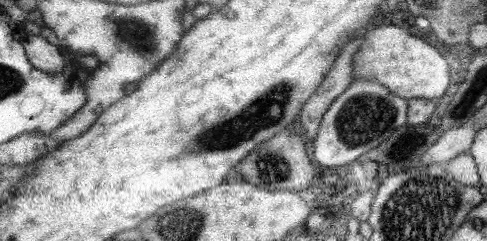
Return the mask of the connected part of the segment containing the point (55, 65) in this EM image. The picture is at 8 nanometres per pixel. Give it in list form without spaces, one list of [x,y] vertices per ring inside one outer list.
[[[26,34],[25,48],[30,63],[40,71],[62,73],[67,66],[67,59],[62,47],[52,44],[41,35]]]

